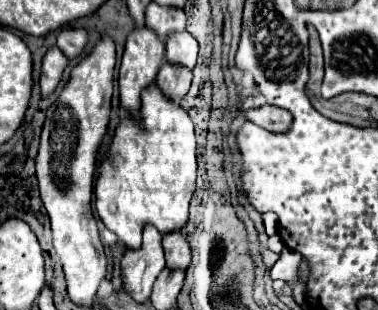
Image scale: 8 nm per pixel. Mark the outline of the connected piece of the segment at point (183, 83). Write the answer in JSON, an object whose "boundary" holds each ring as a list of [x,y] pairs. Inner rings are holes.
{"boundary":[[[163,63],[155,81],[157,81],[157,87],[161,89],[161,93],[165,97],[169,97],[171,101],[179,103],[189,91],[191,73],[183,71],[183,67],[175,67],[175,65]]]}

